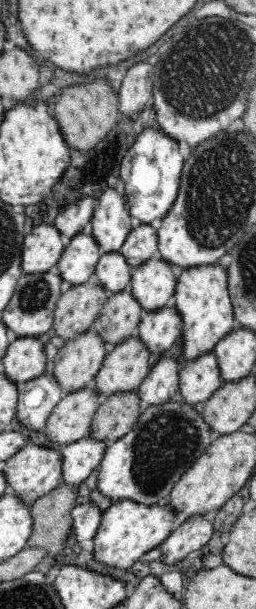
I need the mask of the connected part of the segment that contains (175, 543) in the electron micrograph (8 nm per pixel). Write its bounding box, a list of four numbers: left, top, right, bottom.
[161,514,212,565]

